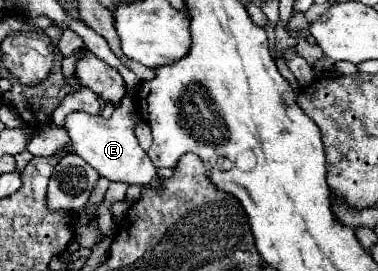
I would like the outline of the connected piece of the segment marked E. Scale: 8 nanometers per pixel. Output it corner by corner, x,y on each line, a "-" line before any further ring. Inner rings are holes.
124,96
120,108
114,110
112,118
106,120
102,116
88,116
86,112
74,112
66,120
68,136
72,138
72,150
80,158
84,158
100,176
112,180
112,182
126,182
136,184
142,188
158,190
162,178
158,176
156,166
150,162
148,154
140,148
138,140
134,138
134,126
136,120
132,116
134,112
134,100
130,96

